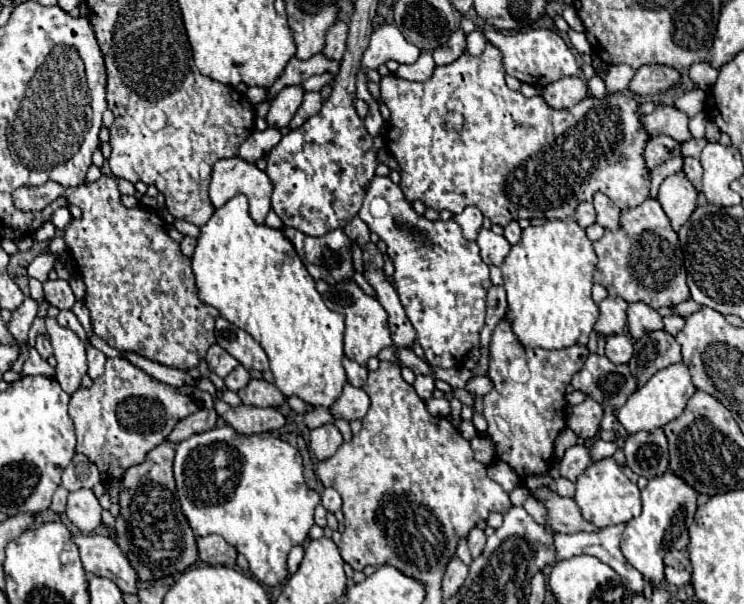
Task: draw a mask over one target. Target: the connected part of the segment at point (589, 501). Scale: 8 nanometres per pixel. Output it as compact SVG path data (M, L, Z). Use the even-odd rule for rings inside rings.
M607 457L607 459L601 459L599 463L589 465L585 469L585 473L579 475L575 501L581 507L583 517L599 529L619 525L619 523L627 523L641 513L639 487L629 481L629 477L619 469L619 465L615 463L613 457Z

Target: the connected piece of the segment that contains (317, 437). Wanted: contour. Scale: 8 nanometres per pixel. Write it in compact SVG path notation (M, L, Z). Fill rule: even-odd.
M327 423L327 425L321 425L311 431L309 449L315 453L315 457L319 461L323 461L323 459L329 459L339 449L341 443L343 443L343 437L341 437L339 429L335 425Z

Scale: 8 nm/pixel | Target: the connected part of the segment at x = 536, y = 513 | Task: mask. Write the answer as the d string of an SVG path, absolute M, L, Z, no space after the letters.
M527 499L523 509L533 517L533 521L537 521L539 525L545 525L545 505L541 505L535 499Z

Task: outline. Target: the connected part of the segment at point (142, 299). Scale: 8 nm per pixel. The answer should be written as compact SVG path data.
M103 175L95 183L83 183L75 188L65 188L54 181L48 181L41 187L19 187L13 191L13 203L21 211L43 211L57 197L71 199L83 215L67 225L63 239L85 283L83 303L91 311L93 333L115 349L135 351L151 361L189 371L191 367L197 367L199 359L203 359L207 349L215 343L215 319L219 317L219 311L197 297L191 259L185 257L179 243L169 237L163 219L141 207L123 207L119 195L117 181Z

